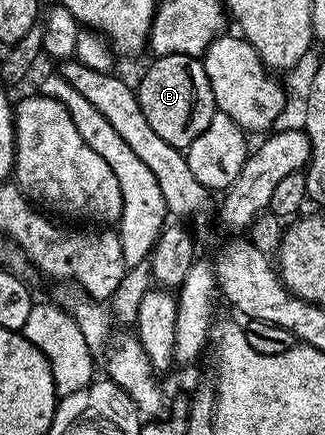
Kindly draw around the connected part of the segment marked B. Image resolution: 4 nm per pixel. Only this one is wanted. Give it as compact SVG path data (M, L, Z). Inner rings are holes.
M166 54L151 62L153 64L145 70L140 85L136 84L134 88L142 114L162 141L176 149L187 150L194 138L210 126L210 118L218 111L214 90L210 90L210 78L206 78L204 61L186 54Z

